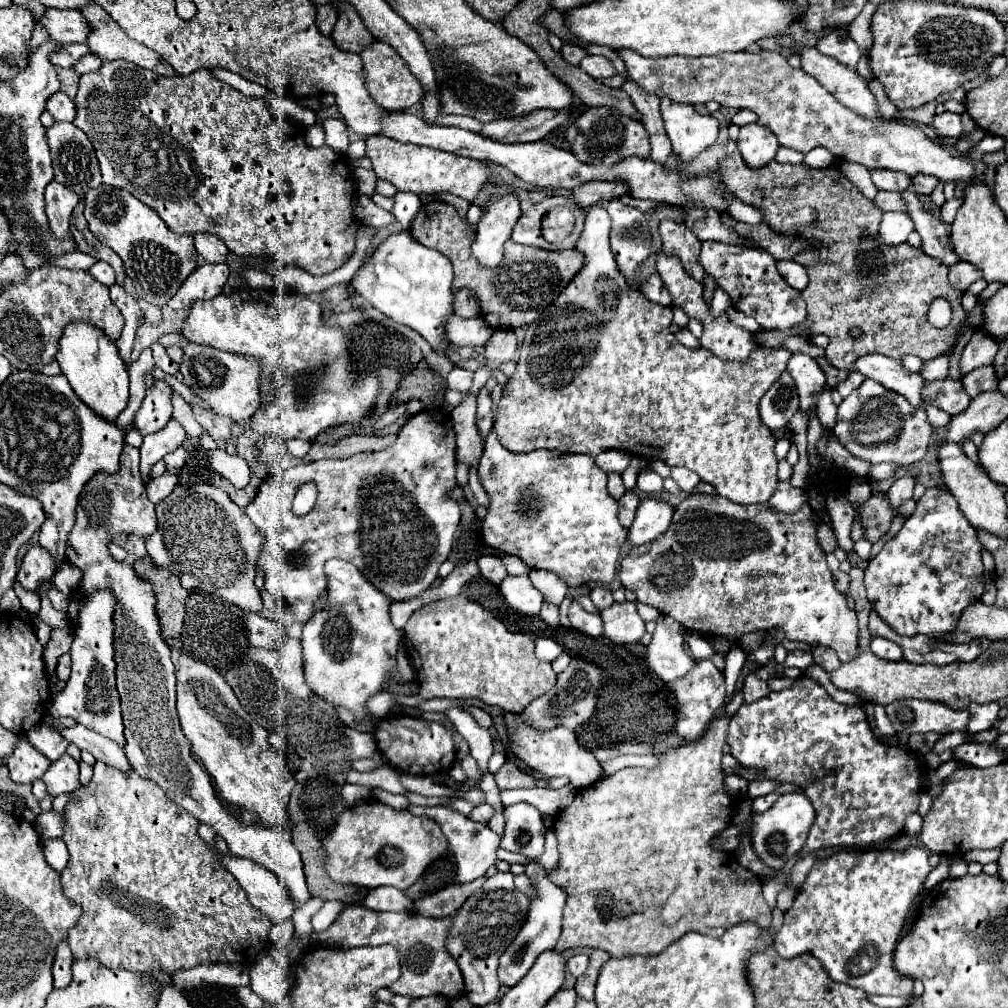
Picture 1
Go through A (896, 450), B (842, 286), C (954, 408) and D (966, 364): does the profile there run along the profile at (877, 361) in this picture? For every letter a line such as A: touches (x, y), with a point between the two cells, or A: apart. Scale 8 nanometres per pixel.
A: touches (895, 392)
B: touches (875, 353)
C: touches (922, 394)
D: apart

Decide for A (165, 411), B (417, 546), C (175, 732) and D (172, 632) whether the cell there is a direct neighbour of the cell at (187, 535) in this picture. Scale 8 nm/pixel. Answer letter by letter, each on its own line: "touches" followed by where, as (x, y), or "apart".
A: apart
B: touches (259, 531)
C: touches (156, 522)
D: touches (162, 566)

